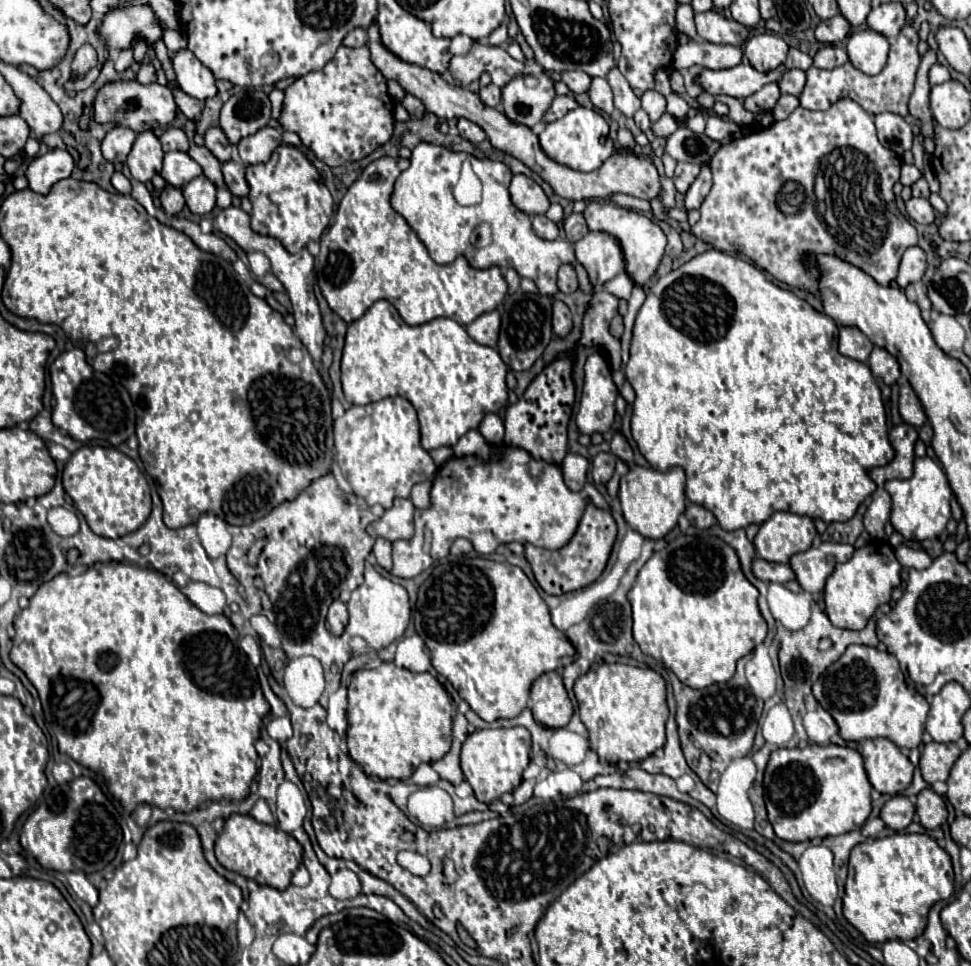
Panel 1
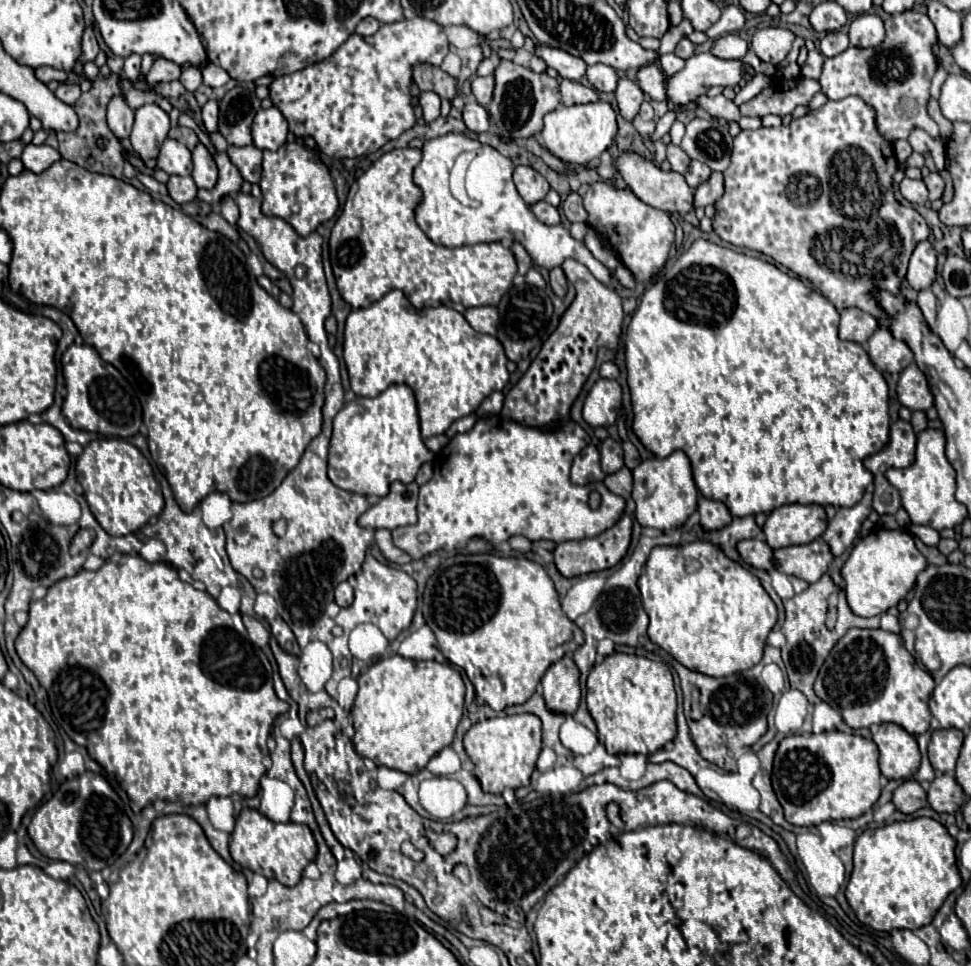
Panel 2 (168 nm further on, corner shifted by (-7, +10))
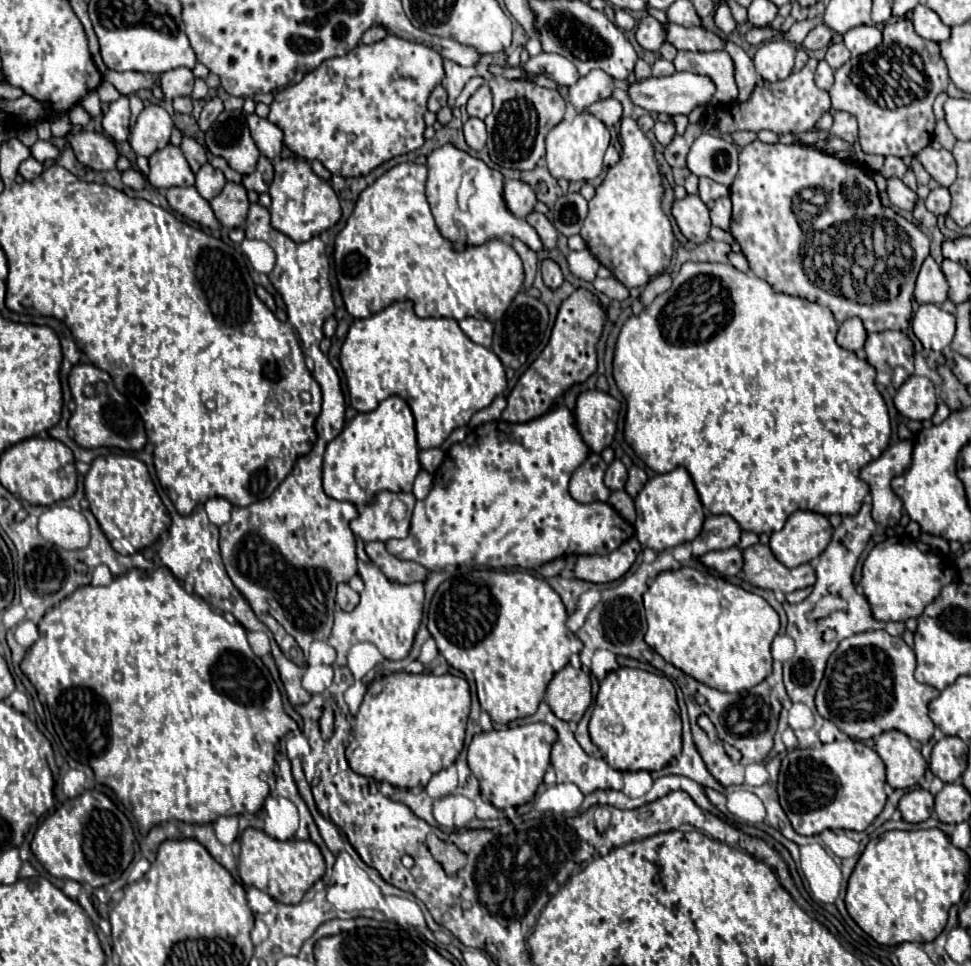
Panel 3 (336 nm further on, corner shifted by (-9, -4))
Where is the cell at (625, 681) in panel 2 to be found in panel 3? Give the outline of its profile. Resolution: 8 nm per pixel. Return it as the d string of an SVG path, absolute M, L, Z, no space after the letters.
M620 667L610 672L600 682L590 718L590 738L614 770L662 770L682 750L682 724L674 684L666 676L638 668Z

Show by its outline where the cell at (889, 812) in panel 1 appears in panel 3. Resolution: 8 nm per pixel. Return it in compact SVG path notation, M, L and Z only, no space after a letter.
M916 788L916 790L908 790L898 804L898 810L902 812L902 818L906 822L918 824L930 818L934 808L934 796L924 790L924 788Z

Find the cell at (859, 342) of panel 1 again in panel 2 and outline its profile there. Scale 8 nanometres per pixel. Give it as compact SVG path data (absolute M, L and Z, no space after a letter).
M846 308L840 312L842 320L840 320L840 338L842 340L852 340L858 344L864 344L870 334L878 328L876 318L872 318L870 314L858 310L858 308Z

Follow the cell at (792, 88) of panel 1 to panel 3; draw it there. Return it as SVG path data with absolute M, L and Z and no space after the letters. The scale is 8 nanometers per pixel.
M824 60L818 62L818 68L816 68L816 86L822 88L822 90L830 90L832 84L834 84L832 68Z

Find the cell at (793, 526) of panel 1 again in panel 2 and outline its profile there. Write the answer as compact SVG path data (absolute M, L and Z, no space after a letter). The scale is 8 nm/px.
M788 504L772 510L764 524L770 548L810 544L822 536L828 526L826 512L820 504Z

